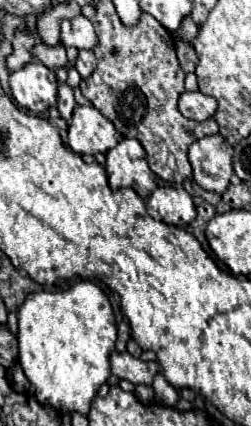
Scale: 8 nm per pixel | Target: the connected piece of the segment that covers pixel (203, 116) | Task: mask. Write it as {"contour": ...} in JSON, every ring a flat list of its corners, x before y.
{"contour":[[184,92,178,100,180,112,196,122,204,122,214,116,218,102,212,96,206,96,202,92]]}

